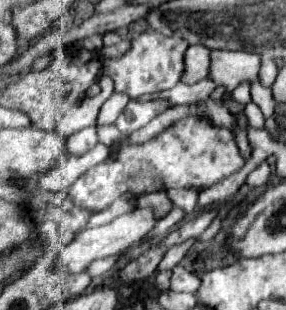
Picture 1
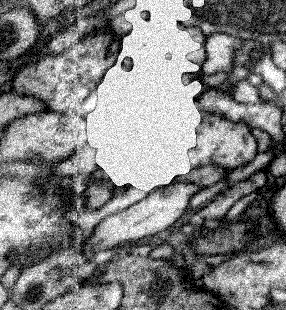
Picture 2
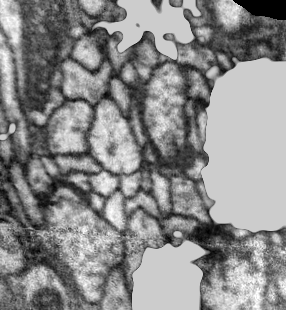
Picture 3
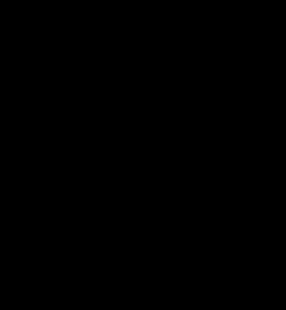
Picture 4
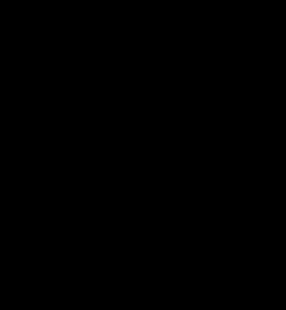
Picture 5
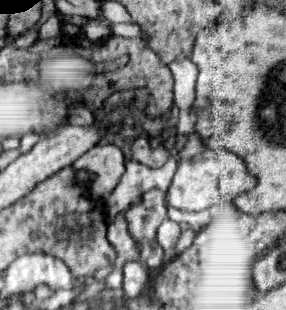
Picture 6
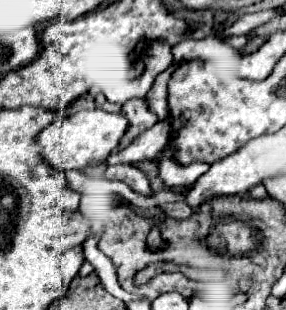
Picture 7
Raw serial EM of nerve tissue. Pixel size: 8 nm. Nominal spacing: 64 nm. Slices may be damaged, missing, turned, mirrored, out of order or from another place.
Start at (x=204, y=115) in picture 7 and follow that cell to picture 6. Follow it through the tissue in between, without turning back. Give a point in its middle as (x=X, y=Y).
(x=58, y=218)

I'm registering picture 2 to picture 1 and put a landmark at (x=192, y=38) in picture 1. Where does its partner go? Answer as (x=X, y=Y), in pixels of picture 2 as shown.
(x=209, y=25)

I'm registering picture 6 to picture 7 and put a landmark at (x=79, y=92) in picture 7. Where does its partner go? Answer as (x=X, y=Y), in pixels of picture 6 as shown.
(x=205, y=230)

